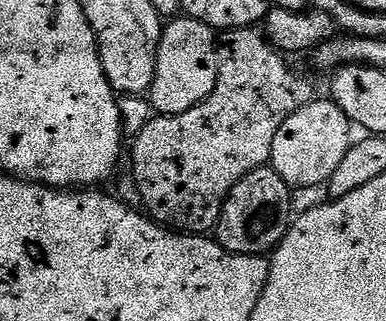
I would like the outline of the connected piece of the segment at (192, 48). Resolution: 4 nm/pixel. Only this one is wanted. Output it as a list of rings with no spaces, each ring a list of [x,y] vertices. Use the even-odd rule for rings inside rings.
[[[174,17],[162,28],[162,40],[156,57],[156,73],[148,92],[151,108],[159,116],[183,115],[200,105],[216,89],[219,44],[214,44],[213,27],[189,17]]]

